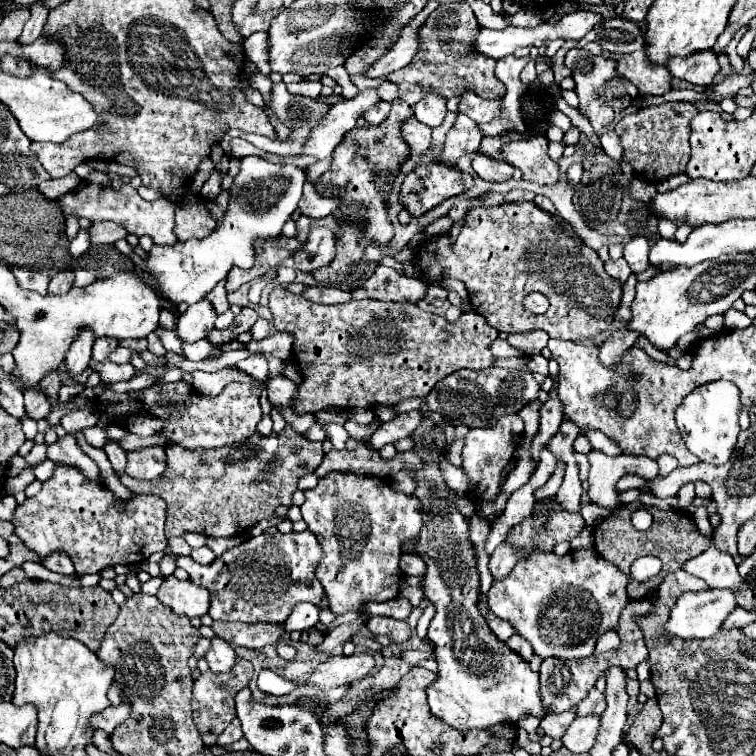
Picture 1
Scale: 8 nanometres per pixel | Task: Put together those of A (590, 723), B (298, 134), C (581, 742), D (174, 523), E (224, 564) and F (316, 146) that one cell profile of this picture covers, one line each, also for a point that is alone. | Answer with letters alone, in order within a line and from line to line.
A C
B
D
E
F

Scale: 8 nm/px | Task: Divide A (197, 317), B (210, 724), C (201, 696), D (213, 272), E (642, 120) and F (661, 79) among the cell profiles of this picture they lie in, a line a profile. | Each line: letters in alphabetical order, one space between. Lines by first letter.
A
B C
D
E
F

